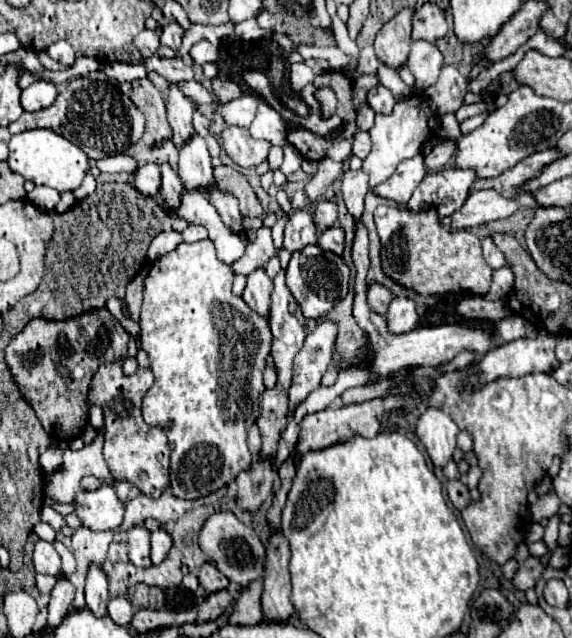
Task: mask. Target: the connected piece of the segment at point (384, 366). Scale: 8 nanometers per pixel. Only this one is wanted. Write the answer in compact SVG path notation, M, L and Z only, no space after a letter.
M356 218L356 232L354 232L354 244L352 244L352 262L356 266L356 298L354 298L354 318L358 322L358 326L368 334L370 344L374 348L374 362L372 362L372 370L378 376L388 376L392 372L398 372L402 368L418 368L418 366L438 366L440 362L452 360L456 354L464 352L464 350L472 350L480 356L484 356L488 350L492 350L496 346L496 340L492 336L492 332L484 330L484 328L470 328L470 326L462 326L462 324L442 324L442 326L432 326L432 328L416 328L408 334L392 334L386 328L386 318L376 316L374 312L370 312L368 302L366 302L366 272L368 272L368 232L366 226L362 224L362 220Z

